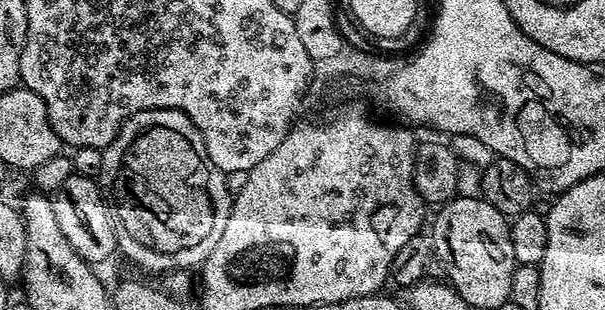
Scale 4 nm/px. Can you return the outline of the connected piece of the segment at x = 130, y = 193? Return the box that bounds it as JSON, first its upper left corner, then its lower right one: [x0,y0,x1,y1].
[99,110,233,274]

